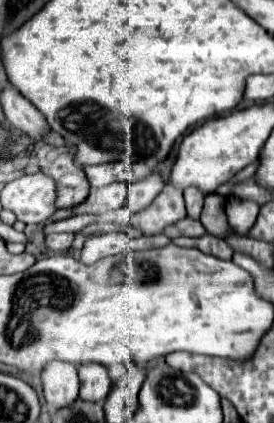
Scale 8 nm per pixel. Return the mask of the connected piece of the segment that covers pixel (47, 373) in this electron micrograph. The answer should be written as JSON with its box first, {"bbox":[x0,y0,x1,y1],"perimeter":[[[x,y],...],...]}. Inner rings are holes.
{"bbox":[40,361,78,407],"perimeter":[[[52,361],[40,373],[44,399],[52,407],[66,407],[78,399],[78,371],[66,361]]]}

